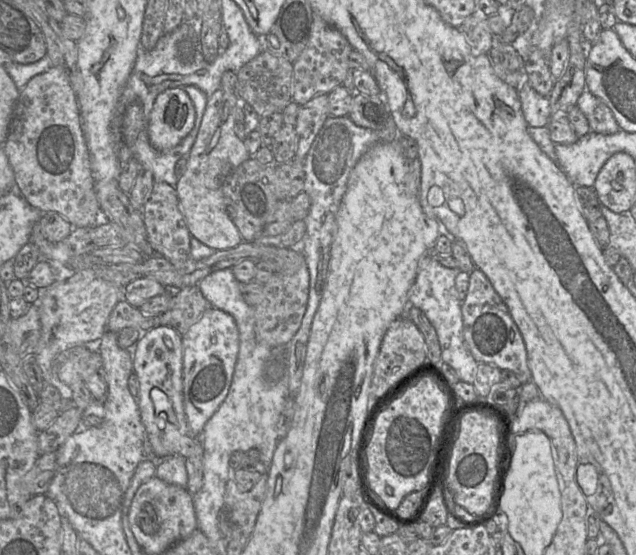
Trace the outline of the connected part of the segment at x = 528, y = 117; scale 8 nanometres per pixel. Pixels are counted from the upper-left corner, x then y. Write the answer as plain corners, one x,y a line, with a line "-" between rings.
527,81
517,90
523,115
528,126
548,126
550,121
549,98
540,95

